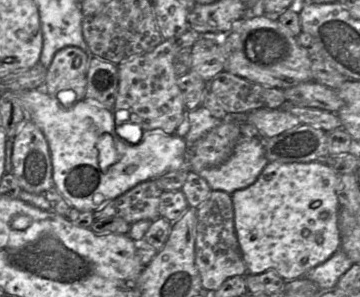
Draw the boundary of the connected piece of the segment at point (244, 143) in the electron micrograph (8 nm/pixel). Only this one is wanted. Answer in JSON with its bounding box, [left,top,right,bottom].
[196,135,268,195]

